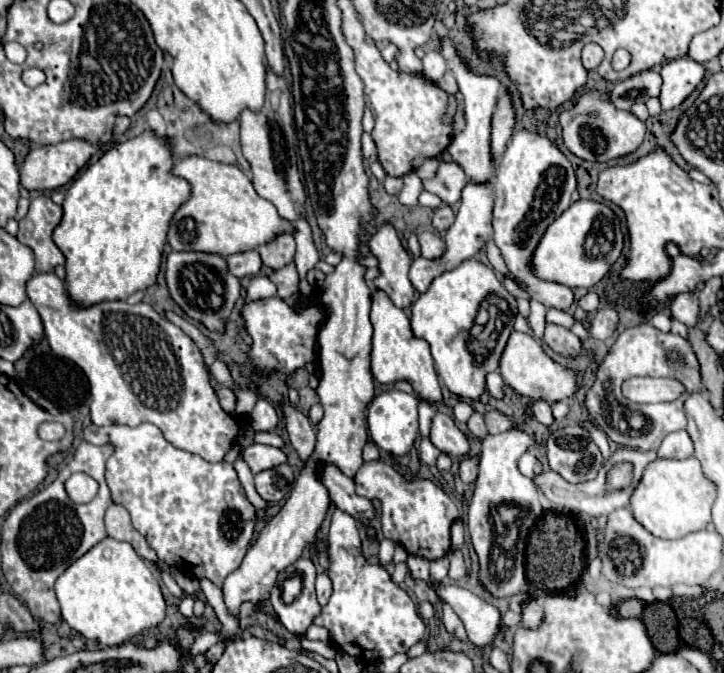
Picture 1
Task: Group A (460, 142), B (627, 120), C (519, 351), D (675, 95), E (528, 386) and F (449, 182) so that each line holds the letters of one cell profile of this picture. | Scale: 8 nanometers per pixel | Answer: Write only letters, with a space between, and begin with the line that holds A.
A
B
C E
D
F

